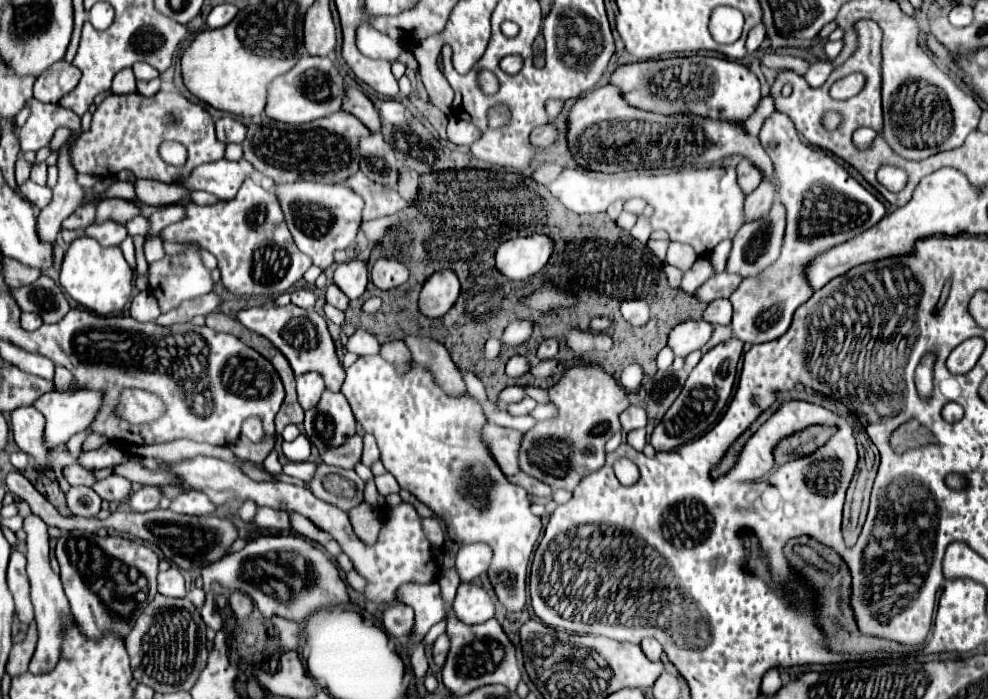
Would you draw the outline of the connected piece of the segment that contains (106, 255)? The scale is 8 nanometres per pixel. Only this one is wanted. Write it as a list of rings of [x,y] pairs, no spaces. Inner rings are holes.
[[[83,235],[69,245],[63,257],[61,285],[81,307],[99,315],[111,315],[111,313],[119,313],[123,305],[131,299],[133,269],[123,259],[119,247],[99,247],[95,239]]]

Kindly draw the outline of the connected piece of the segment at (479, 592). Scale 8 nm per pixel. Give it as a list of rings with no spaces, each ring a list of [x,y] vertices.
[[[461,583],[453,601],[453,613],[467,625],[483,623],[495,615],[495,607],[487,591],[475,583]]]

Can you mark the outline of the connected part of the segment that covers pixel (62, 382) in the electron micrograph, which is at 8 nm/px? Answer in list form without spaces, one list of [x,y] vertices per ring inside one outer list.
[[[61,365],[55,367],[55,387],[57,389],[63,391],[63,387],[67,387],[67,383],[71,383],[71,379],[73,379],[73,375],[71,375],[69,369],[65,369]]]

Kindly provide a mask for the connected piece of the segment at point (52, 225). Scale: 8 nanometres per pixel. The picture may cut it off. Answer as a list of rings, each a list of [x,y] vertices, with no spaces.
[[[71,143],[61,145],[57,167],[59,179],[53,187],[53,199],[37,213],[37,235],[43,243],[55,241],[57,233],[61,231],[61,223],[83,201],[83,187],[77,183],[77,171],[71,163]]]

